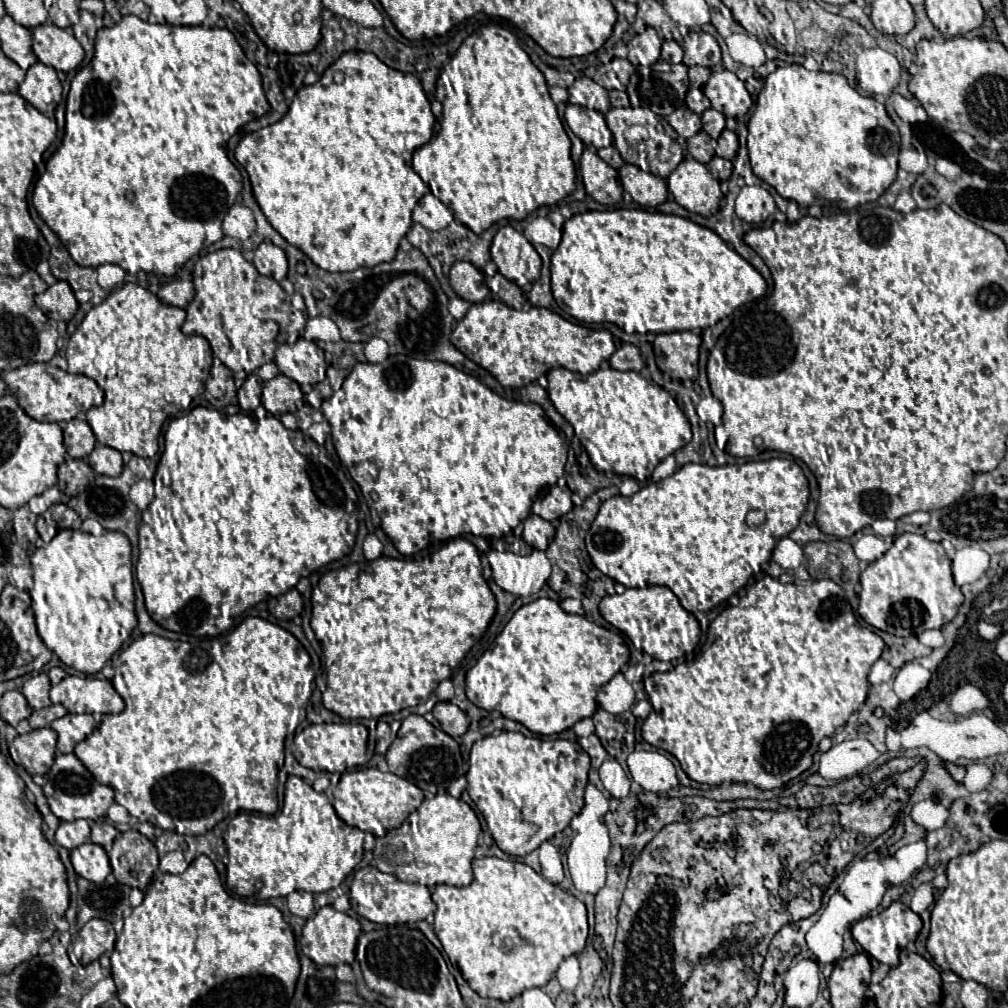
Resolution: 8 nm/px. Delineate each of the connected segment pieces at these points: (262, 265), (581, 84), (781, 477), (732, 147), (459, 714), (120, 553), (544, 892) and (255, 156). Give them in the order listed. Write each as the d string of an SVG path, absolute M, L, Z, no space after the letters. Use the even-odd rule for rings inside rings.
M265 241L255 249L253 265L261 275L281 281L287 275L287 255L277 245Z
M581 76L575 79L569 88L569 103L589 107L601 113L607 113L611 109L609 105L608 91L601 85L597 85L593 79Z
M777 457L717 467L687 463L673 475L645 485L631 497L615 495L607 499L591 523L585 545L593 565L613 581L625 587L665 585L677 595L687 611L709 611L727 601L733 593L747 585L749 577L761 571L761 565L771 559L777 541L787 537L799 525L807 501L809 485L803 469L793 459ZM751 509L765 511L767 515L765 523L755 529L745 523L745 515Z
M725 129L725 131L721 133L721 137L717 139L717 157L723 157L723 159L733 159L733 157L737 155L737 149L739 149L737 135L735 135L733 131Z
M437 703L427 717L431 717L431 723L437 729L445 731L453 739L459 739L469 727L467 715L453 703Z
M65 529L59 531L53 541L45 543L30 556L35 587L31 591L37 631L43 643L57 653L57 657L67 665L85 675L95 675L113 657L115 651L129 639L137 627L135 617L135 587L133 587L133 563L131 545L121 531L105 531L95 537L91 533Z
M473 859L473 873L471 885L437 885L433 889L437 903L433 929L475 993L509 1001L525 989L547 985L565 957L583 951L589 925L579 899L519 861Z
M347 51L321 75L317 83L305 85L301 87L301 91L297 91L287 115L281 121L263 127L259 131L244 134L235 149L235 159L247 169L251 185L253 185L253 195L261 211L265 213L267 221L281 233L281 237L285 237L291 245L295 245L305 255L309 255L309 259L325 271L339 271L339 273L353 271L357 267L375 267L395 257L401 237L405 237L405 233L411 227L413 207L425 193L429 193L429 187L411 167L411 155L417 147L425 145L433 137L433 125L435 125L435 115L431 113L431 105L421 87L421 81L413 73L401 73L397 69L391 69L383 61L379 61L373 53Z

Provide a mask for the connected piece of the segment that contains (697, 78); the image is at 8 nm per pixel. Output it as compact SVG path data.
M693 65L689 67L689 83L691 87L703 87L709 79L711 71L707 67L701 67L701 65Z

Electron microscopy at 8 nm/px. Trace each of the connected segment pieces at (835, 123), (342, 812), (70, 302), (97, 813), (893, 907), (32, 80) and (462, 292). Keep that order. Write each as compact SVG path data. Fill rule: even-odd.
M803 65L777 67L767 77L747 127L747 147L753 173L773 185L781 197L793 199L801 207L837 205L841 209L853 209L879 199L897 177L901 137L887 115L885 105L873 97L859 95L839 73L813 73Z
M359 769L341 775L333 789L333 807L337 815L351 827L371 831L375 837L383 837L389 829L399 827L409 813L413 813L423 801L423 791L393 773L381 773L379 769Z
M57 281L45 293L39 293L35 297L35 303L45 315L49 315L55 321L69 321L79 305L69 283L65 281Z
M57 753L53 767L45 775L47 785L43 787L43 793L47 797L47 803L51 811L61 819L61 821L75 821L75 819L99 819L107 815L107 809L115 803L113 801L113 789L107 785L101 785L93 779L93 775L85 769L85 765L73 755Z
M895 901L891 903L885 911L881 911L879 915L875 917L865 917L865 919L859 919L853 927L851 927L851 933L855 937L855 941L863 947L863 951L867 955L871 955L873 959L877 959L879 963L885 963L889 967L895 967L899 963L899 953L901 949L905 949L905 945L909 941L915 941L917 933L921 931L923 923L921 923L921 917L917 913L913 913L905 903L901 901Z
M39 61L27 69L25 81L19 85L19 95L51 119L55 115L55 107L63 99L62 91L57 71Z
M457 261L451 267L449 281L453 291L469 303L481 303L483 299L489 297L489 287L485 285L483 273L467 261Z

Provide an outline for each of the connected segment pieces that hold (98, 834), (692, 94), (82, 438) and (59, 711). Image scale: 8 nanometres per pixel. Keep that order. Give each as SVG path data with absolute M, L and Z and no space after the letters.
M97 821L91 827L91 841L97 843L97 845L103 845L103 847L111 845L115 835L117 835L117 829L113 825L105 823L105 821Z
M689 89L689 93L687 93L687 107L691 109L691 111L695 111L697 115L701 115L705 109L709 109L711 107L711 103L709 103L709 99L703 95L703 91L701 89Z
M75 417L67 423L65 449L75 459L85 459L95 449L95 435L83 417Z
M51 705L41 711L33 711L27 721L29 721L31 729L41 729L41 727L49 727L55 719L65 717L65 715L67 715L67 709L63 705Z

